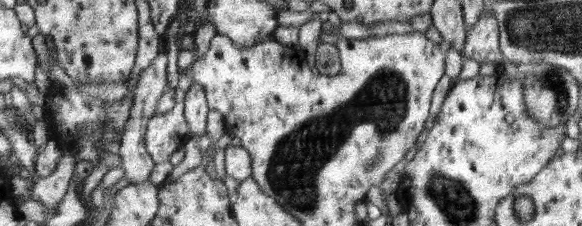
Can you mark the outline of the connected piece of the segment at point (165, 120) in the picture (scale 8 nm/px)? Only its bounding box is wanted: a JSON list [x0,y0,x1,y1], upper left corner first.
[146,101,190,163]

